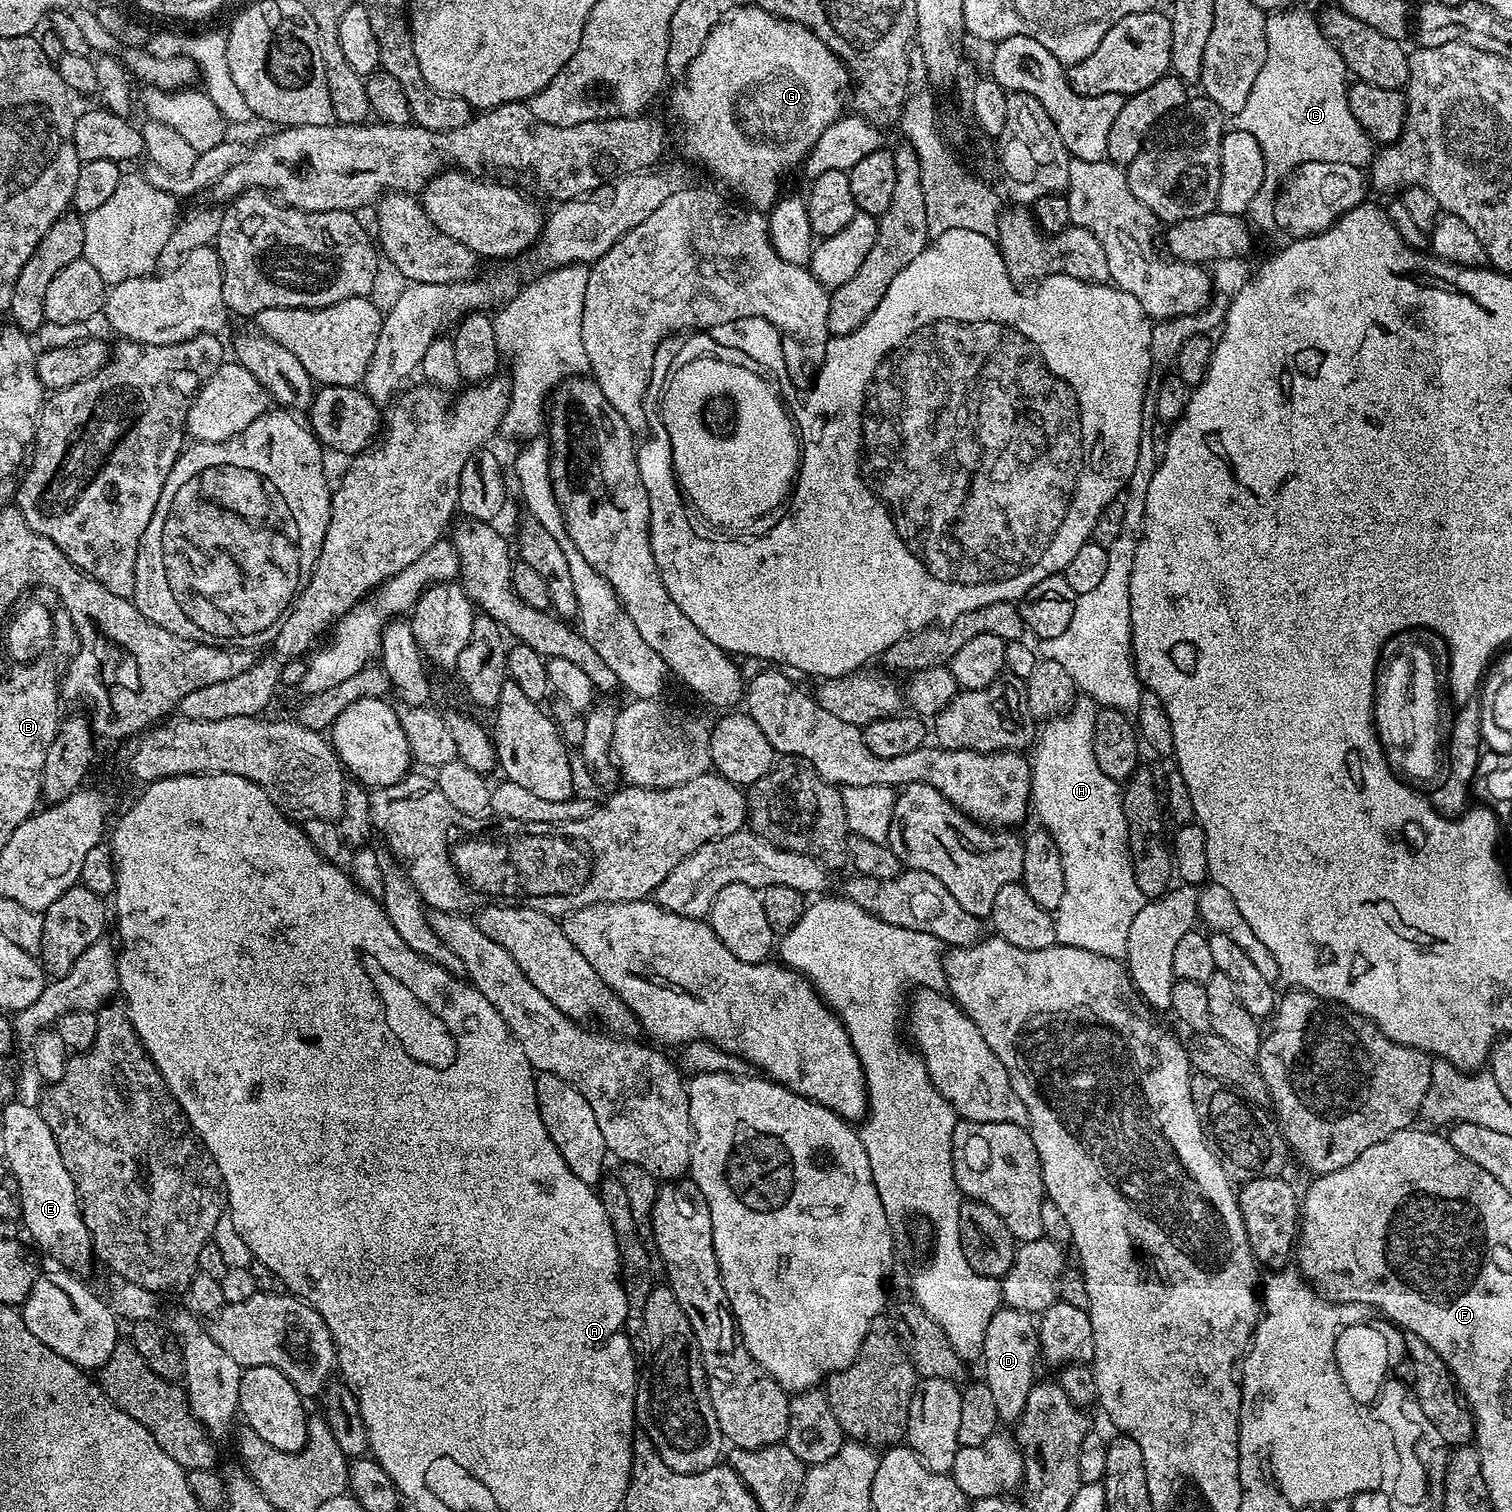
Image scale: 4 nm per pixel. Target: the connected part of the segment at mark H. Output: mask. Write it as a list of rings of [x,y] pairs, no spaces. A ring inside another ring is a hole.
[[[1080,698],[1073,703],[1072,707],[1063,716],[1054,716],[1039,729],[1034,741],[1036,753],[1031,753],[1030,763],[1032,766],[1032,799],[1030,801],[1031,811],[1037,816],[1039,827],[1044,828],[1058,842],[1058,850],[1062,854],[1062,870],[1066,873],[1066,891],[1062,893],[1062,906],[1058,906],[1054,913],[1056,922],[1056,943],[1074,946],[1075,948],[1085,948],[1091,952],[1097,952],[1103,956],[1109,956],[1115,960],[1123,961],[1127,954],[1127,938],[1129,937],[1130,922],[1142,909],[1146,898],[1142,890],[1138,890],[1138,882],[1134,882],[1134,870],[1132,869],[1132,857],[1128,854],[1128,831],[1126,830],[1126,814],[1122,810],[1122,798],[1120,797],[1122,788],[1119,783],[1106,774],[1098,766],[1094,758],[1094,726],[1096,725],[1097,705],[1088,698]]]

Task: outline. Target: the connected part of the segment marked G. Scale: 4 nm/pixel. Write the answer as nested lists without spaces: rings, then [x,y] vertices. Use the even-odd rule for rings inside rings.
[[[751,6],[735,9],[727,19],[717,24],[716,29],[706,38],[698,58],[694,58],[688,71],[683,73],[682,80],[684,80],[684,85],[672,96],[672,108],[676,111],[681,126],[684,127],[685,154],[694,163],[701,164],[702,167],[709,168],[712,172],[717,172],[741,196],[737,197],[753,210],[771,209],[776,201],[781,199],[780,179],[795,164],[797,167],[803,161],[804,157],[808,155],[808,151],[814,146],[814,142],[818,142],[818,138],[822,138],[822,130],[826,130],[835,120],[840,119],[846,108],[846,93],[850,88],[848,69],[813,32],[801,24],[795,24],[793,20],[783,20],[781,16],[775,16],[766,10]]]

